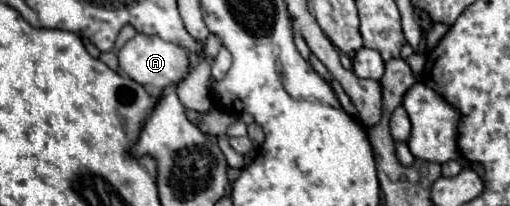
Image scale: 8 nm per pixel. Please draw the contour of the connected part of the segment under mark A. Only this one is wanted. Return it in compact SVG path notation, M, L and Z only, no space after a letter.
M136 34L134 38L130 38L120 50L118 50L118 64L122 68L122 72L126 76L130 76L134 82L146 86L154 86L158 90L162 90L164 86L178 82L182 78L188 76L188 56L186 50L180 48L178 44L172 42L164 42L158 36L148 36L148 34Z

